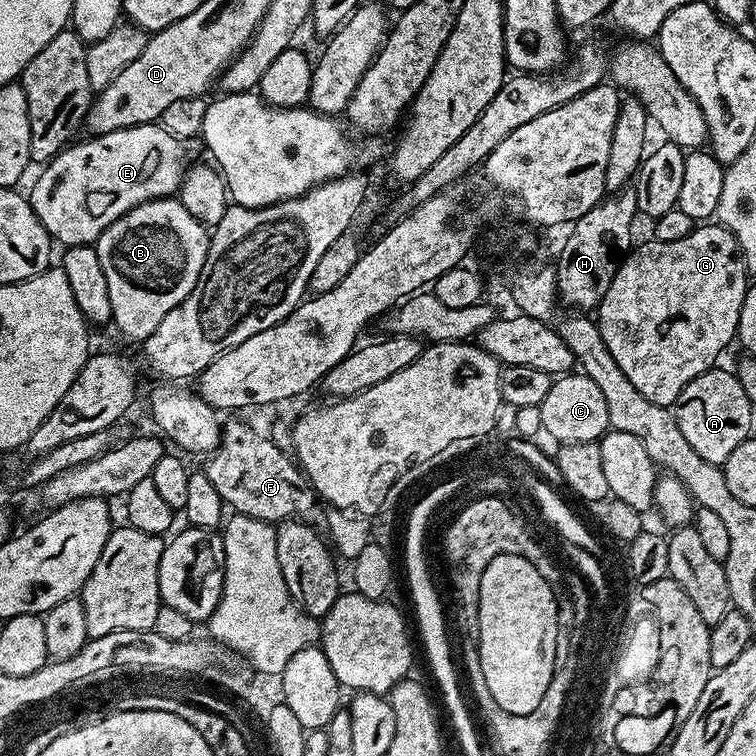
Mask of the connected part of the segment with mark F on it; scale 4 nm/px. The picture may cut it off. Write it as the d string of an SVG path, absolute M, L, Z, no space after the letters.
M234 418L223 425L219 445L207 457L208 465L203 465L202 471L214 482L214 490L225 505L235 513L260 519L271 524L280 524L286 520L298 519L313 528L320 530L326 525L325 509L318 505L318 498L312 491L307 477L299 469L299 465L288 457L270 440L267 435L248 428L241 419Z

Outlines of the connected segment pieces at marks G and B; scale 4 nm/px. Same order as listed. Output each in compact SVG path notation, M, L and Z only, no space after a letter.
M719 222L701 223L686 238L678 238L678 242L652 239L648 244L633 247L620 261L614 282L610 282L610 290L606 290L598 309L600 333L610 354L614 354L614 362L622 366L626 378L634 382L641 394L646 394L650 402L675 405L684 387L713 367L724 347L736 340L738 318L749 283L750 273L744 267L736 235Z
M178 198L147 201L118 218L112 225L106 226L104 232L94 243L94 247L98 254L98 262L102 262L102 271L106 273L106 282L110 286L110 306L112 307L112 324L114 328L117 328L128 340L137 340L137 342L148 340L150 334L154 334L154 330L158 330L158 322L162 322L162 318L166 318L166 314L170 314L170 310L174 310L174 306L182 303L190 294L190 290L194 290L194 286L198 282L198 274L202 274L202 266L206 262L209 239L209 229L200 224L198 218L194 218L194 214L190 214L190 210L186 210L186 206L182 206L182 202Z

